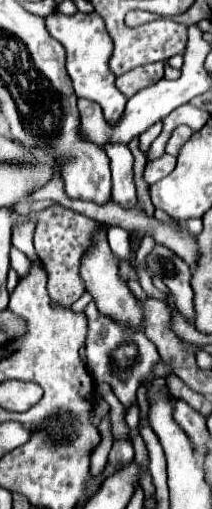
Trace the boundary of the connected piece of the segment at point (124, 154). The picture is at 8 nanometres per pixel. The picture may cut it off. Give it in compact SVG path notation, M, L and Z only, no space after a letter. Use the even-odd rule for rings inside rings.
M111 142L103 150L111 160L111 174L113 174L111 198L125 208L133 208L137 196L135 196L135 180L133 180L133 156L129 148Z

